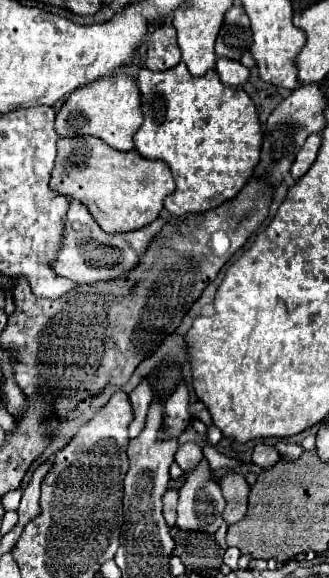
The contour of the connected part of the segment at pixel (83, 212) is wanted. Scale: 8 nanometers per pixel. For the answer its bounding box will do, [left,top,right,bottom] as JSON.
[56,201,168,285]

